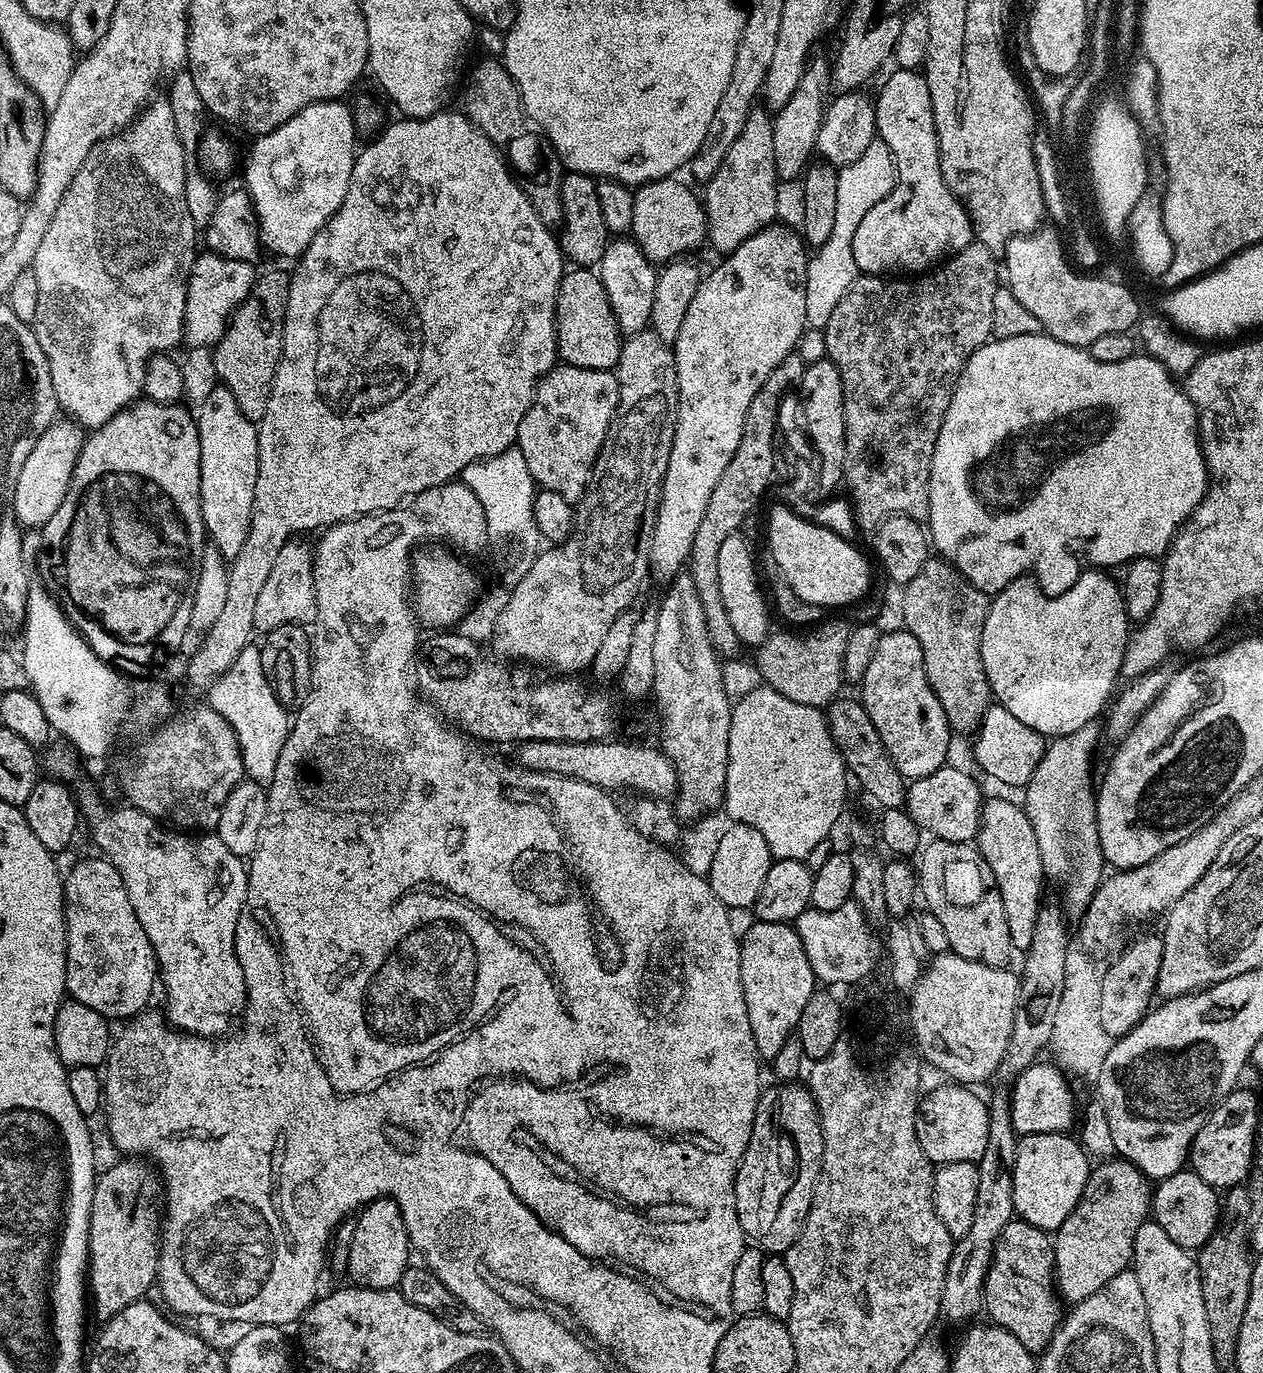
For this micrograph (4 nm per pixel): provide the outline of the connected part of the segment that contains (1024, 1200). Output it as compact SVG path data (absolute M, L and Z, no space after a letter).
M1031 1132L1029 1136L1020 1136L1019 1141L1018 1154L1014 1158L1014 1213L1019 1219L1026 1221L1030 1226L1041 1228L1043 1232L1049 1234L1055 1233L1056 1229L1062 1226L1062 1222L1066 1222L1066 1218L1070 1218L1074 1206L1082 1198L1082 1190L1086 1186L1090 1171L1090 1157L1084 1151L1084 1145L1072 1134L1065 1134L1063 1132Z

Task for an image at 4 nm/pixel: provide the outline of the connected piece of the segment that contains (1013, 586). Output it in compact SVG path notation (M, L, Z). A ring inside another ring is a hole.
M1084 570L1081 571L1079 578L1074 582L1074 586L1070 586L1070 590L1066 590L1066 594L1047 596L1041 590L1039 584L1036 583L1036 577L1025 574L1019 576L1014 582L1010 582L1002 591L991 597L986 622L982 626L980 649L982 650L982 666L986 670L986 678L992 687L995 703L1000 704L1006 710L1010 710L1010 714L1014 714L1014 718L1018 718L1024 725L1032 727L1033 730L1038 730L1038 734L1042 734L1045 738L1074 734L1074 730L1082 730L1082 726L1093 723L1097 719L1096 715L1100 711L1101 715L1109 707L1110 701L1117 691L1118 683L1116 684L1116 680L1121 679L1122 658L1128 649L1130 621L1128 619L1128 607L1124 605L1121 585L1117 581L1115 584L1108 576L1111 575L1104 570Z

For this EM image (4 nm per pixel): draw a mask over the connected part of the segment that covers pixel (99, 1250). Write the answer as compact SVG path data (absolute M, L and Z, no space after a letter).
M120 1158L117 1164L112 1164L108 1169L101 1171L96 1178L96 1189L92 1199L92 1209L90 1210L90 1230L88 1231L88 1274L86 1277L86 1288L90 1293L90 1308L96 1311L96 1316L100 1322L107 1322L114 1314L118 1314L126 1306L134 1302L145 1299L149 1295L148 1291L153 1291L158 1280L160 1270L160 1246L162 1243L162 1197L164 1185L162 1177L149 1161L143 1158Z

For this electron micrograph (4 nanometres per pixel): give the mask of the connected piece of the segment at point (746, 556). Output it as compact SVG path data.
M744 534L728 536L718 550L718 590L722 590L722 606L726 610L726 618L730 618L730 630L734 630L737 641L741 645L763 644L770 635L770 604L765 589L764 592L760 589L760 580L756 577L756 560L752 557L752 548Z

